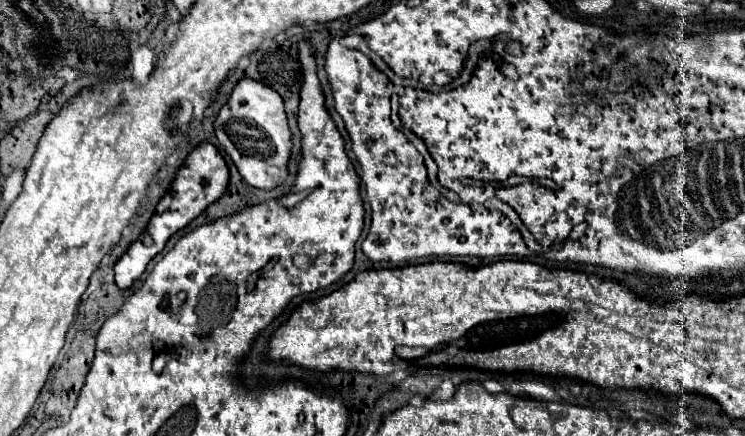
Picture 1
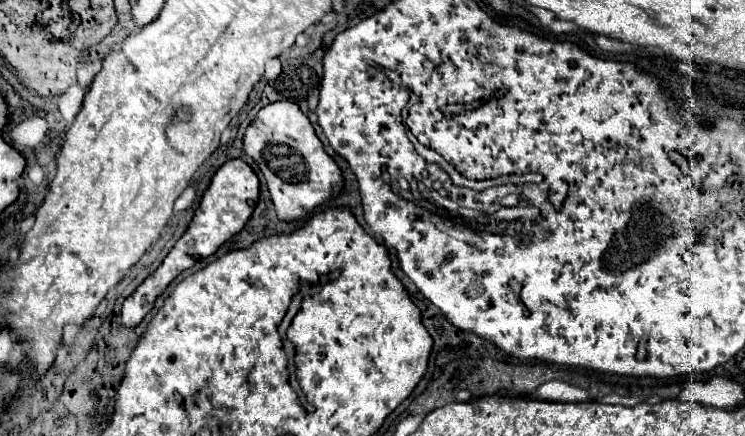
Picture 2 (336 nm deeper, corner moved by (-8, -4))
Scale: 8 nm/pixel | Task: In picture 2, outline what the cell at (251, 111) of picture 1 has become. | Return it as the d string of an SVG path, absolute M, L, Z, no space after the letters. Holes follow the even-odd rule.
M276 101L276 103L270 103L270 105L262 107L258 111L258 115L254 117L254 121L248 125L242 143L244 143L244 153L248 157L252 157L258 163L260 171L264 173L264 179L266 179L270 197L272 197L274 207L276 207L276 213L278 213L278 217L282 221L296 221L296 219L304 217L316 205L324 203L332 195L338 195L340 189L342 189L342 173L340 173L340 167L324 151L324 145L316 137L312 123L300 111L300 107L296 103L292 103L292 101Z

